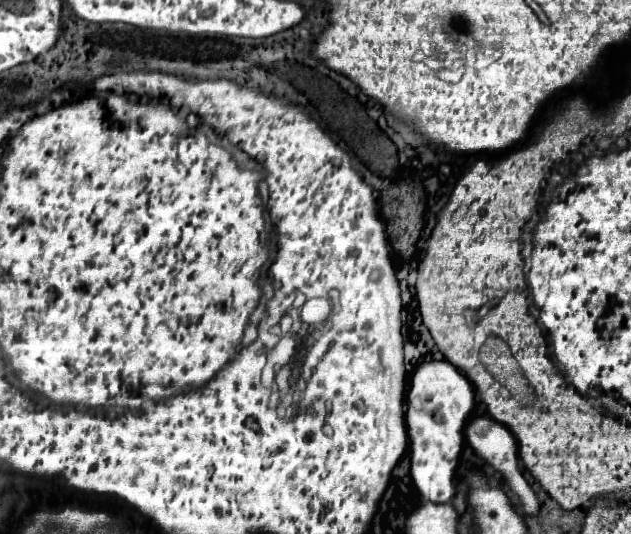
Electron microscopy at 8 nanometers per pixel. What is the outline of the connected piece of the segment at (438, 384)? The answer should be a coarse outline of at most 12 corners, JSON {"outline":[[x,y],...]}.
{"outline":[[446,361],[418,367],[406,427],[410,475],[448,503],[470,383]]}

